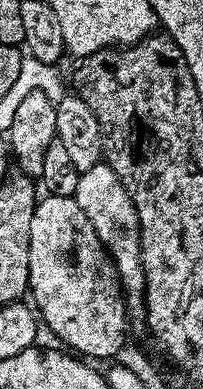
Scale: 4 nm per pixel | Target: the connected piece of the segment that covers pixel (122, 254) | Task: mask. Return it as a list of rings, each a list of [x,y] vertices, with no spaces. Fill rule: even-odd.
[[[106,164],[89,168],[89,172],[79,175],[75,202],[89,216],[89,224],[97,232],[101,244],[107,249],[111,259],[115,261],[115,270],[119,274],[119,284],[123,287],[128,311],[142,311],[145,306],[145,272],[141,256],[141,240],[139,239],[139,221],[137,208],[117,172]]]

